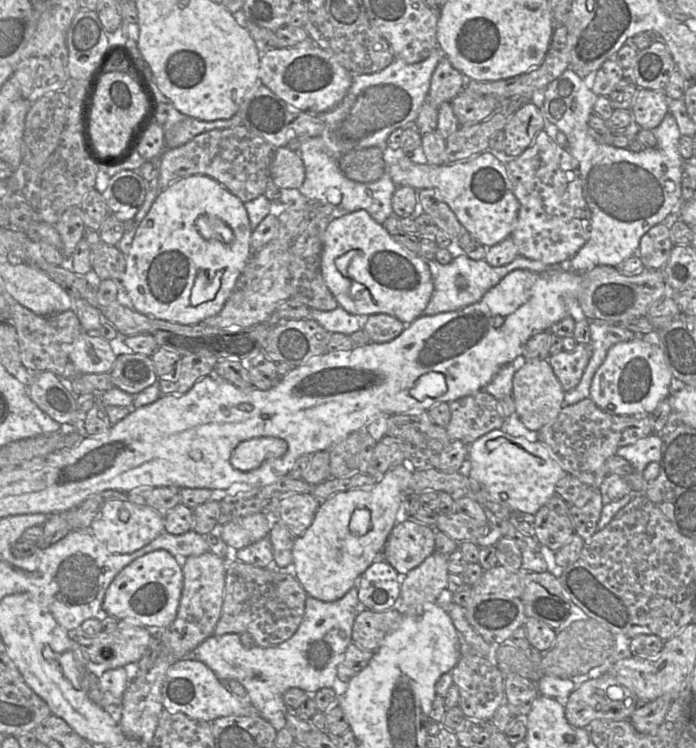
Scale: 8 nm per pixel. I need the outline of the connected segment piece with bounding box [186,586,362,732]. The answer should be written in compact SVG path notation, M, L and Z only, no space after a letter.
M352 587L340 599L325 602L312 596L307 596L302 621L291 638L281 644L263 648L254 646L246 648L240 640L240 634L227 633L212 635L198 645L186 658L198 660L206 664L222 681L237 680L246 690L251 704L258 714L268 721L278 732L286 725L286 714L289 709L283 701L283 694L290 688L300 688L309 695L313 695L321 688L331 688L337 677L337 666L347 648L352 642L352 628L357 614L362 609L358 598L357 587Z

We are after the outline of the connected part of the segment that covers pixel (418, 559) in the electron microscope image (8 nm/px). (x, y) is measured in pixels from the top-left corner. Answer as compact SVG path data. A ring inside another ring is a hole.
M400 518L391 530L382 557L402 577L435 552L435 530L409 518Z

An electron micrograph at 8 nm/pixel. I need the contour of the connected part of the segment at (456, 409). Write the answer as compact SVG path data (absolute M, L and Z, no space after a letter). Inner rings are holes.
M484 389L449 403L451 418L446 427L450 441L472 444L488 432L501 429L503 417L498 400Z

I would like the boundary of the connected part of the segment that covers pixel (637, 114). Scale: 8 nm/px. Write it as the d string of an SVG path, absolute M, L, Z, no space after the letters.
M639 89L632 112L641 129L654 131L668 113L669 99L664 90Z

